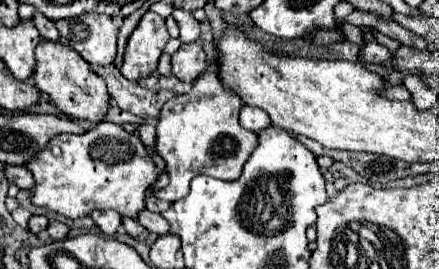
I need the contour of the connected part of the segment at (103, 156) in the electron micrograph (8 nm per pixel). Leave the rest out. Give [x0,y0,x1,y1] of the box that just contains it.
[28,122,160,218]

